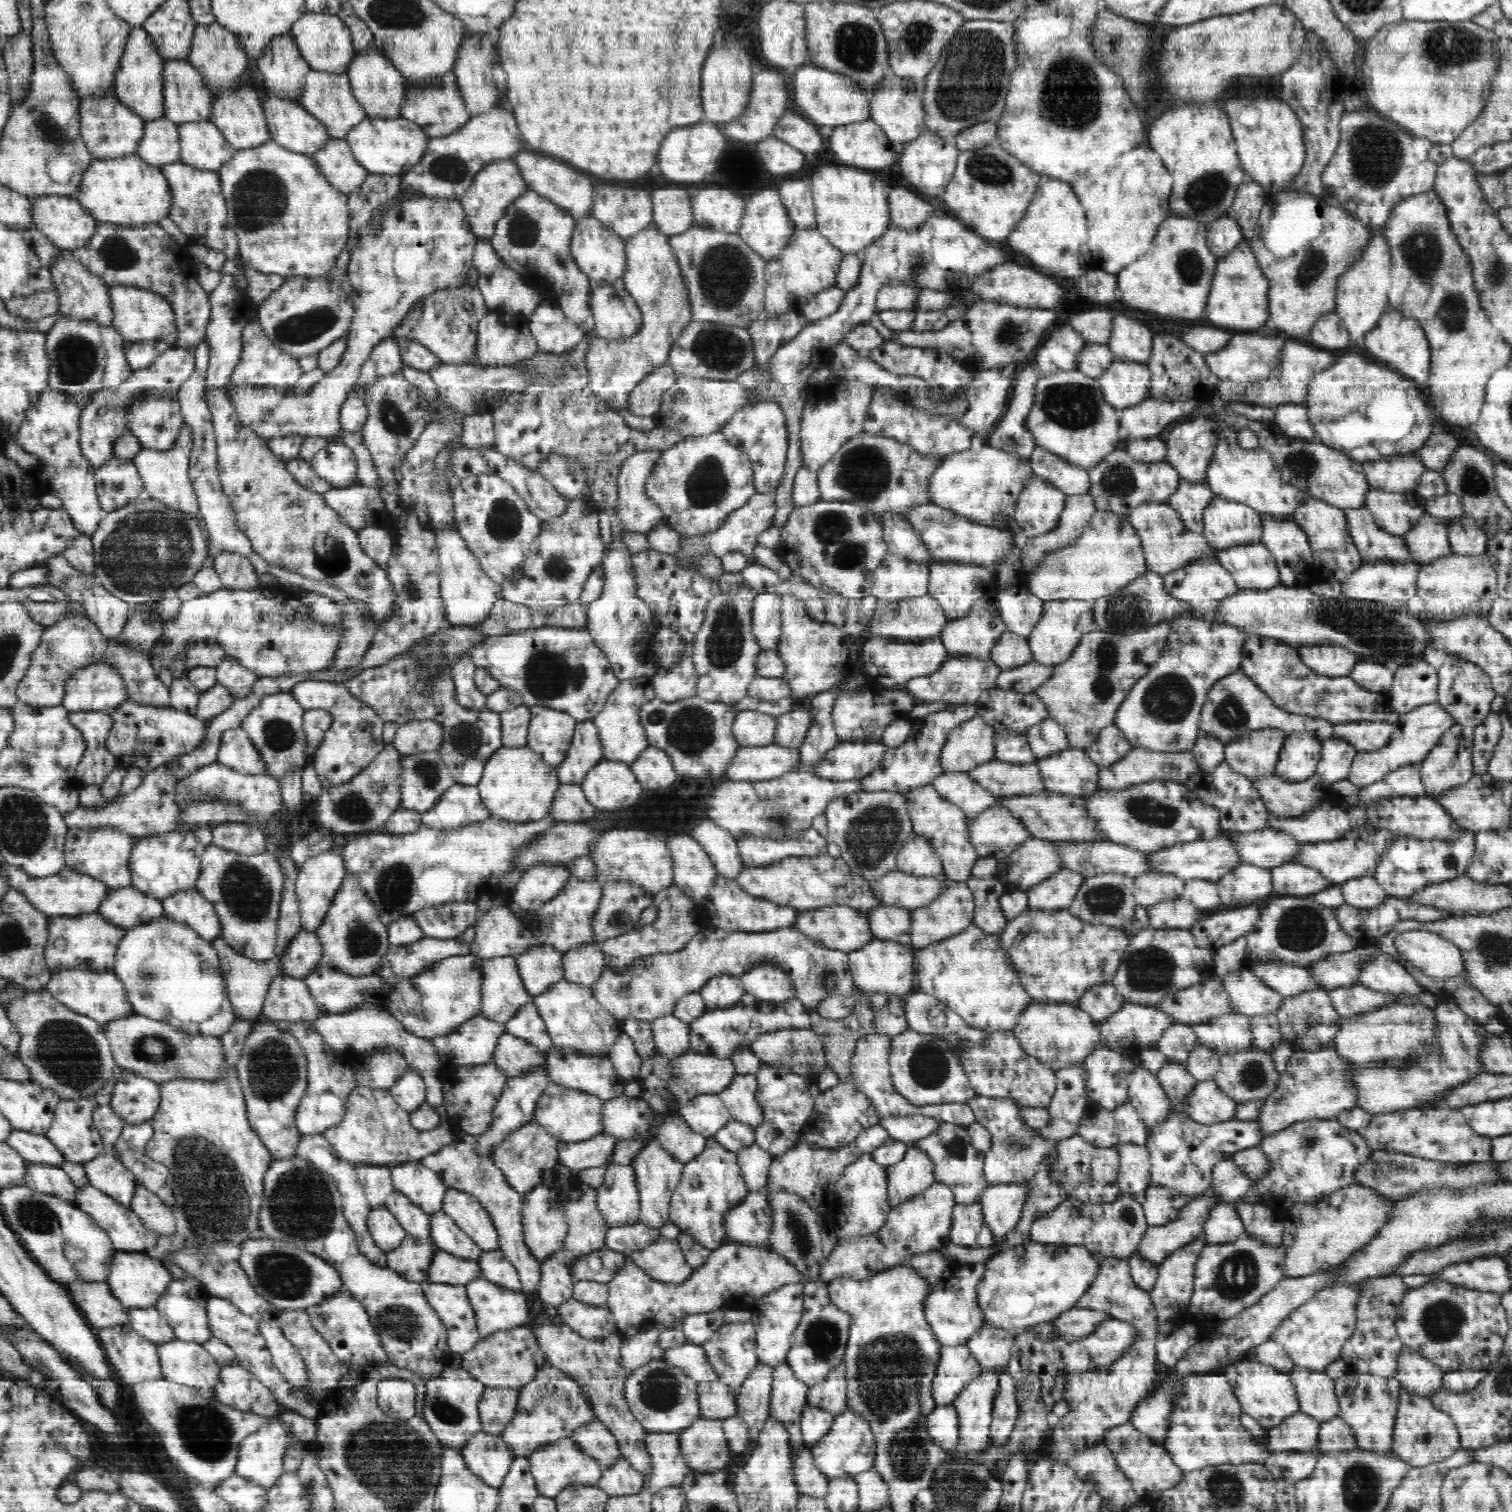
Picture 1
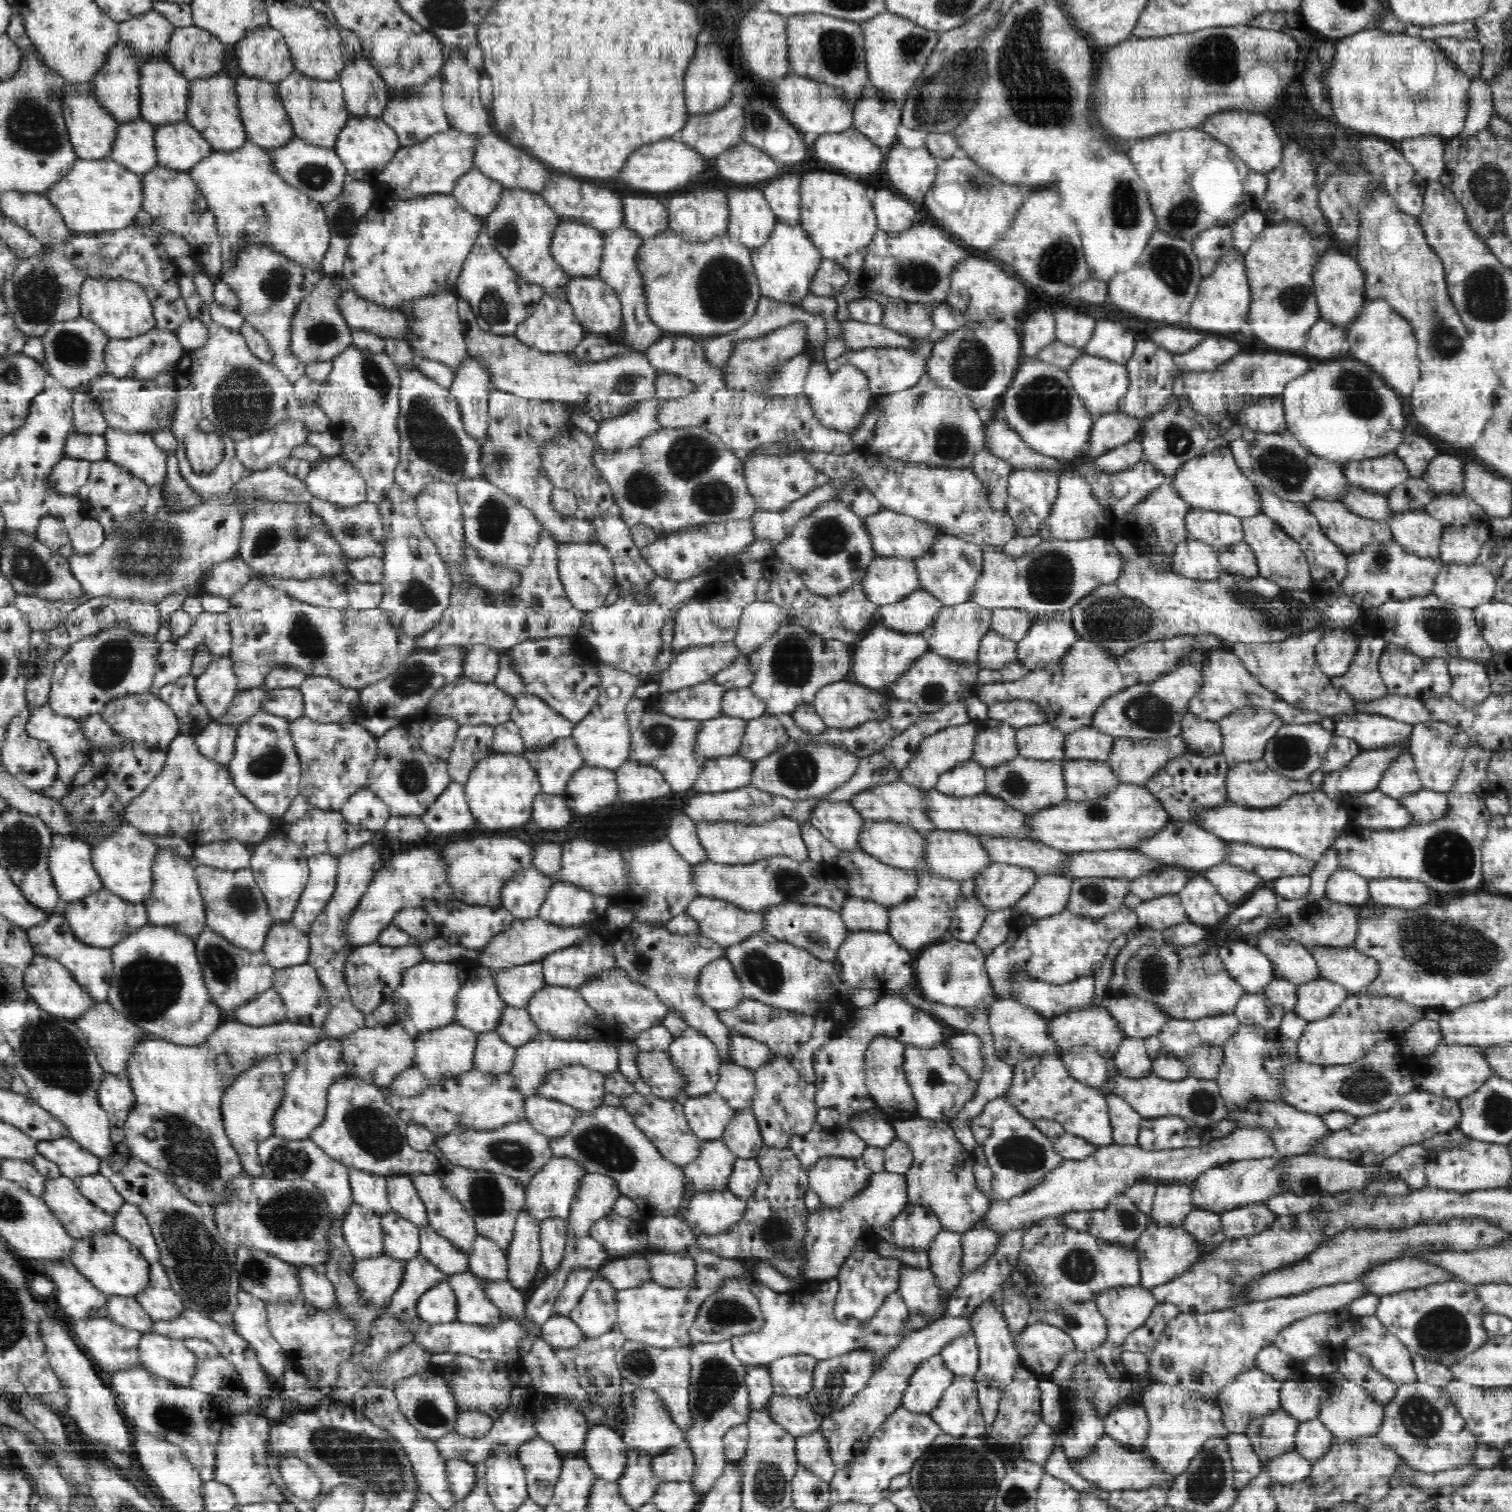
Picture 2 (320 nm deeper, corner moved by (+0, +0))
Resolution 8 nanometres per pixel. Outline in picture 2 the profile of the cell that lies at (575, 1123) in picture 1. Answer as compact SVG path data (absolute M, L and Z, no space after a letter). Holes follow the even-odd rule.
M538 1096L525 1097L525 1119L549 1139L568 1132L581 1111L559 1100Z

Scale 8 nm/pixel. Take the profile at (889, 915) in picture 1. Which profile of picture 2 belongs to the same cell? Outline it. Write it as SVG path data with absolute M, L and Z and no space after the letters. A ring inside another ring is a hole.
M850 897L839 912L846 928L850 931L884 931L889 924L889 908L883 905Z

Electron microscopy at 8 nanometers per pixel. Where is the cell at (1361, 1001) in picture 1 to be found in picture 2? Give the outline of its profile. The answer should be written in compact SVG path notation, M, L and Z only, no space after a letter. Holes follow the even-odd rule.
M1320 978L1297 985L1297 1003L1293 1010L1304 1020L1314 1020L1330 1016L1349 995L1341 984Z

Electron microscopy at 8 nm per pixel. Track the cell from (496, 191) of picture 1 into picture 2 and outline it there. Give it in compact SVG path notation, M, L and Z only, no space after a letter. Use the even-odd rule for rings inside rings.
M472 168L457 180L451 194L470 214L485 218L496 208L504 189L497 180Z

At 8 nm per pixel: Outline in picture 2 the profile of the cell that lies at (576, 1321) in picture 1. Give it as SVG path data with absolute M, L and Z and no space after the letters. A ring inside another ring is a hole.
M553 1315L541 1327L540 1335L552 1348L574 1348L584 1337L581 1328L568 1315Z

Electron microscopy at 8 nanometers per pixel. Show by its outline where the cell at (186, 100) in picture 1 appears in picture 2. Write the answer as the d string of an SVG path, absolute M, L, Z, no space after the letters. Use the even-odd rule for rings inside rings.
M167 60L145 62L140 67L140 118L156 126L186 120L191 81Z

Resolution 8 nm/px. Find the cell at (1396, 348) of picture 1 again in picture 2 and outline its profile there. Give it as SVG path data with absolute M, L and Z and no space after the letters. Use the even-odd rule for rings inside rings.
M1367 300L1360 316L1351 322L1346 348L1354 359L1371 366L1383 381L1400 395L1409 395L1420 378L1417 340L1409 321L1398 315L1386 300Z

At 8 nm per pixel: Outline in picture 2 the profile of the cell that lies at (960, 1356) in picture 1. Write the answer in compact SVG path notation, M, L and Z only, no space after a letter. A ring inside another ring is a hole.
M939 1354L929 1356L912 1373L901 1406L910 1412L929 1414L938 1406L954 1378L955 1374L948 1370Z

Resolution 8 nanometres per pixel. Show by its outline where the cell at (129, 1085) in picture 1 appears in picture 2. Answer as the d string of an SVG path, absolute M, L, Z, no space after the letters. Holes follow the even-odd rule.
M105 1072L101 1076L97 1099L98 1104L108 1113L110 1140L116 1146L126 1138L125 1122L135 1105L128 1077Z

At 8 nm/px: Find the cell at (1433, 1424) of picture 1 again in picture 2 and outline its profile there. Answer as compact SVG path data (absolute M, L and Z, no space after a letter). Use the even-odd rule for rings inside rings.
M1414 1381L1398 1385L1396 1396L1384 1404L1384 1418L1376 1437L1384 1445L1393 1448L1415 1471L1433 1472L1453 1469L1468 1465L1474 1458L1475 1450L1479 1445L1475 1434L1468 1428L1459 1410L1450 1402L1450 1397L1444 1387L1438 1388L1430 1384Z

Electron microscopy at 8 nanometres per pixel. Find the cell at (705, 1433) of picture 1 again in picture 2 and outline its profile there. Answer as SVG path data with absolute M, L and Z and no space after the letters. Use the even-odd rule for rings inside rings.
M687 1440L666 1453L651 1458L651 1471L661 1483L691 1481L695 1471L695 1458Z

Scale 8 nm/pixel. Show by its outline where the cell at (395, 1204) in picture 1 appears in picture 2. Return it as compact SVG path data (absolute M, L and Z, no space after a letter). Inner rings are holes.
M393 1211L381 1214L384 1255L406 1262L420 1255L419 1228Z

